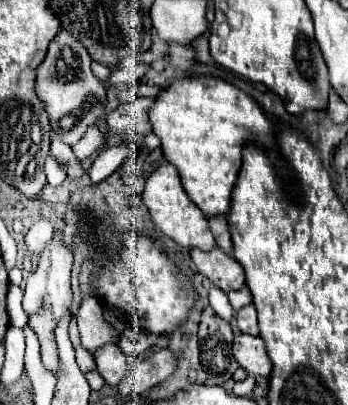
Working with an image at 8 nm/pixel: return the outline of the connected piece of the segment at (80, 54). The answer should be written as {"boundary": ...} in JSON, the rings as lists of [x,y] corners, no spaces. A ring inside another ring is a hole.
{"boundary":[[[62,29],[50,43],[50,51],[44,59],[44,63],[38,67],[38,81],[36,81],[36,93],[44,101],[50,121],[54,125],[54,135],[60,135],[60,139],[68,145],[74,145],[90,125],[98,121],[98,117],[104,113],[104,83],[94,77],[92,73],[92,57],[86,53],[84,45],[66,33]],[[66,115],[78,115],[76,123],[70,129],[60,127],[60,119]]]}

